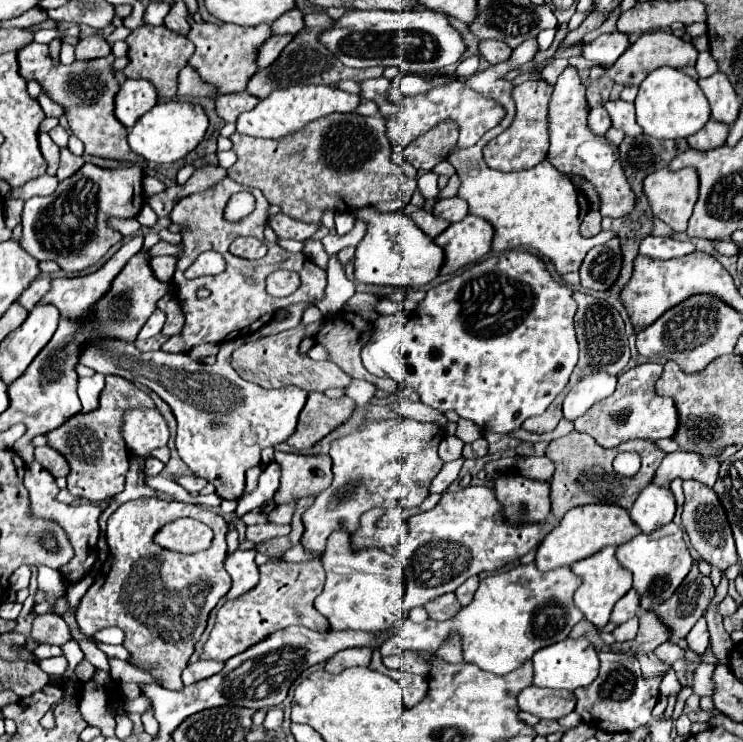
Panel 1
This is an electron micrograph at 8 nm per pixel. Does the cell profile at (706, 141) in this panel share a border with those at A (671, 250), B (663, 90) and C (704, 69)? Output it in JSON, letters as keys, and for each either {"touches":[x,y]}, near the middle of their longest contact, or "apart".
{"A":"apart","B":{"touches":[699,129]},"C":"apart"}

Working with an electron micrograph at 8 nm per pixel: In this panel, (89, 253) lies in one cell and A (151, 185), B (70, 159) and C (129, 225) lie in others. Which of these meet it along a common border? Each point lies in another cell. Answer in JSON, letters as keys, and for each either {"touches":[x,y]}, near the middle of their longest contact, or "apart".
{"A":{"touches":[142,185]},"B":{"touches":[73,173]},"C":{"touches":[118,217]}}

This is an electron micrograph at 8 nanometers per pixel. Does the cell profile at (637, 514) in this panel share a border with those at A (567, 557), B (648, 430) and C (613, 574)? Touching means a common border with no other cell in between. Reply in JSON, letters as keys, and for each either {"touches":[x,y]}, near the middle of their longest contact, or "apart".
{"A":{"touches":[634,522]},"B":"apart","C":"apart"}

